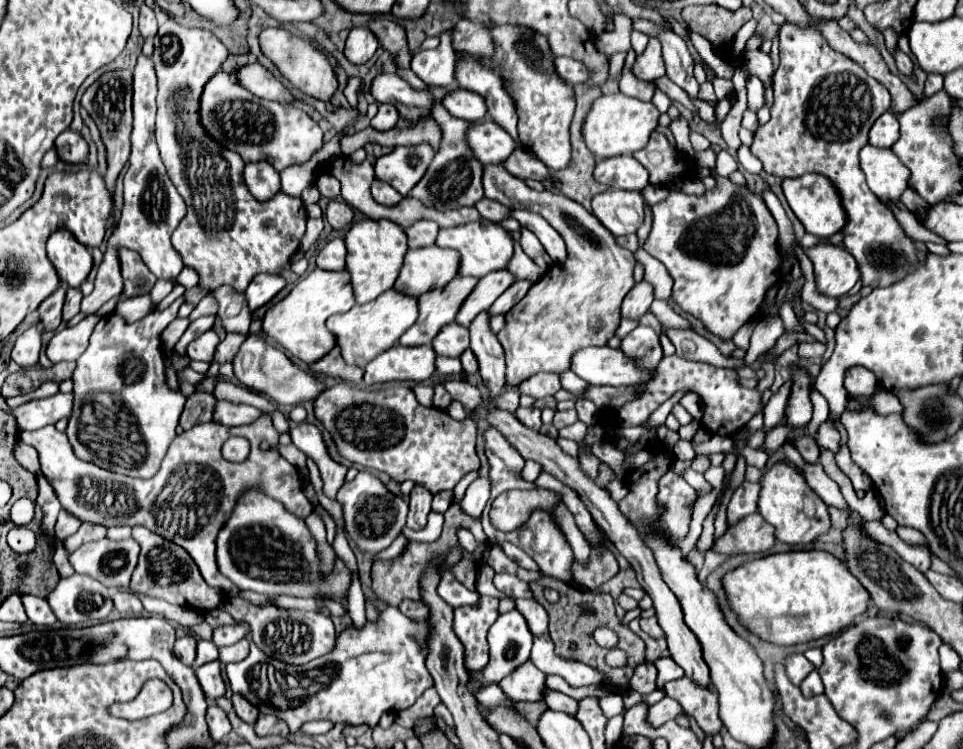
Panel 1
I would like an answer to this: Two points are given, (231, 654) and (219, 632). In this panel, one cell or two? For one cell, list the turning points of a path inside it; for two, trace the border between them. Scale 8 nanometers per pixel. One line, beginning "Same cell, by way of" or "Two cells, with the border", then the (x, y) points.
Two cells, with the border (219, 648), (233, 645), (234, 643), (238, 643), (238, 641), (241, 641), (243, 638), (248, 637)

